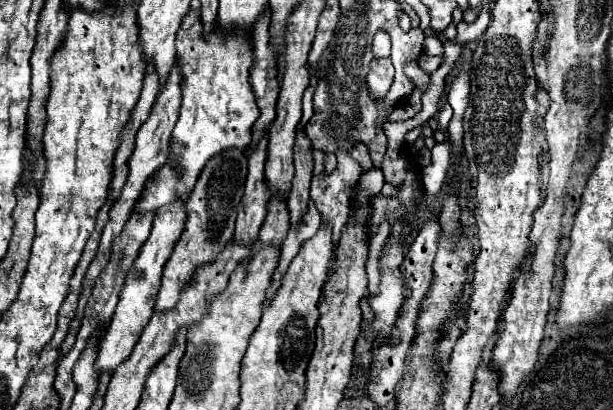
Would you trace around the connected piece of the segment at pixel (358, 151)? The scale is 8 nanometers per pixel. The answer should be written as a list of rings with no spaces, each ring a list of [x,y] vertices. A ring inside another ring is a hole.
[[[355,142],[355,146],[351,146],[351,150],[349,150],[349,154],[351,154],[351,158],[355,158],[359,164],[361,164],[361,168],[363,168],[363,172],[367,170],[367,168],[371,168],[371,160],[369,160],[369,150],[361,144],[361,142]]]

